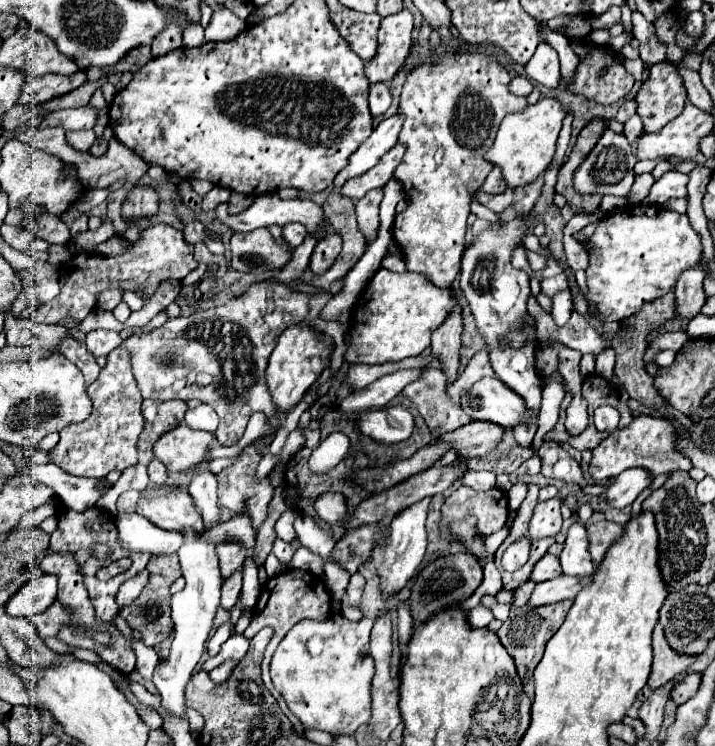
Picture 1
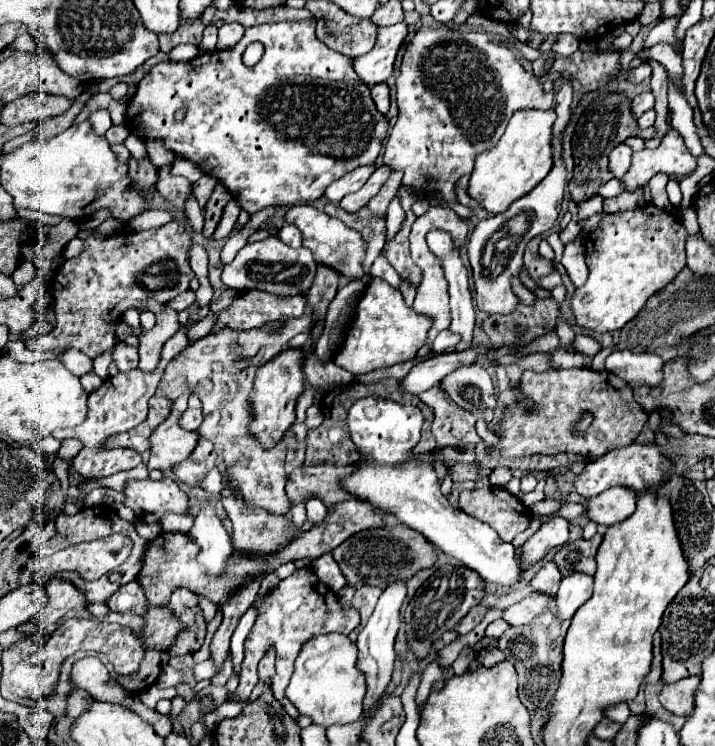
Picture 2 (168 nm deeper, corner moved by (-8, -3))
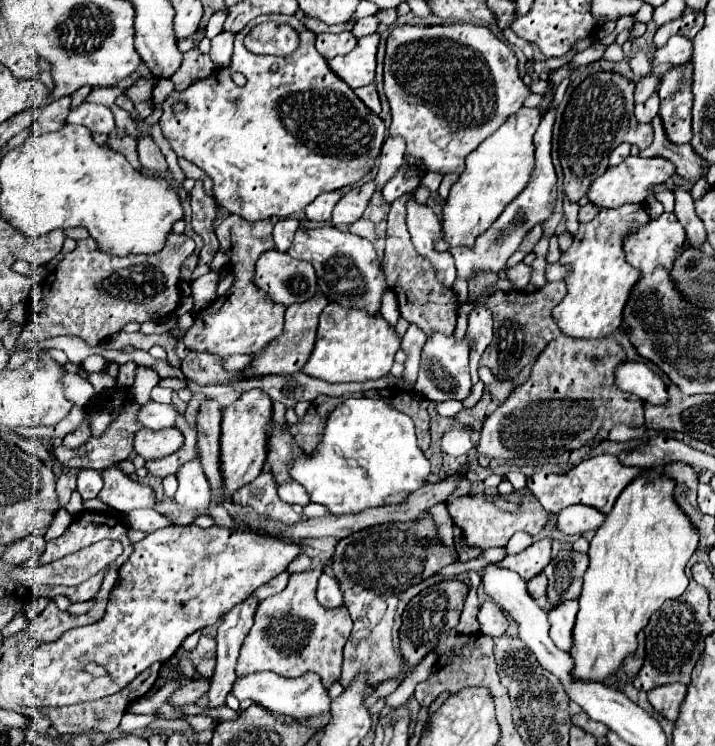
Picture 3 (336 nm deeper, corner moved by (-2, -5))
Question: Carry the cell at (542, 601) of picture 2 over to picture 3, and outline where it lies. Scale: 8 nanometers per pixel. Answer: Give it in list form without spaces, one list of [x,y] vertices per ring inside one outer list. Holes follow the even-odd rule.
[[[486,600],[478,612],[478,624],[480,624],[480,634],[502,636],[508,628],[508,618],[494,600]]]

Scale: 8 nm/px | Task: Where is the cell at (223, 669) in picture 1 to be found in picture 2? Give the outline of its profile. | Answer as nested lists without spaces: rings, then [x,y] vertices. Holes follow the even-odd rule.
[[[310,568],[296,570],[290,578],[282,580],[270,594],[260,596],[258,602],[258,620],[248,634],[244,642],[244,660],[242,660],[242,670],[240,670],[240,684],[234,694],[228,694],[230,702],[246,702],[258,682],[258,672],[256,664],[262,658],[262,654],[274,644],[276,648],[276,674],[273,676],[273,694],[275,698],[284,706],[288,716],[294,720],[300,716],[296,707],[284,696],[284,690],[288,686],[290,674],[292,674],[292,664],[306,642],[306,638],[312,638],[314,634],[326,634],[326,632],[338,632],[338,634],[350,634],[358,624],[360,624],[360,614],[356,608],[342,610],[338,606],[336,594],[324,586],[316,574]]]

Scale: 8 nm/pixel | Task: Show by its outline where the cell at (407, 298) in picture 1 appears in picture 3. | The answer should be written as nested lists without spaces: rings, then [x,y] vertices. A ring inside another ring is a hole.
[[[328,304],[320,314],[314,350],[302,372],[324,382],[366,382],[382,378],[394,364],[394,354],[400,350],[400,338],[394,328],[380,316],[368,316],[360,310],[346,310],[338,304]]]

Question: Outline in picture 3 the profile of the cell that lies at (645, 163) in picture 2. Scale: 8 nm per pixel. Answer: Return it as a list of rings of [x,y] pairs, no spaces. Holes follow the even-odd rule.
[[[630,156],[628,160],[624,160],[622,164],[618,164],[616,168],[610,166],[600,178],[596,178],[588,190],[588,200],[598,206],[600,210],[604,208],[618,208],[622,204],[628,202],[644,202],[646,200],[646,192],[652,186],[662,184],[664,180],[668,180],[670,176],[674,176],[676,168],[670,160],[664,158],[642,158],[642,156]]]

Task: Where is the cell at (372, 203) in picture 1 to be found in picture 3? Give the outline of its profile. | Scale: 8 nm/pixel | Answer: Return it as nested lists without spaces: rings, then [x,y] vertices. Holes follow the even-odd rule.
[[[388,136],[382,152],[380,152],[380,166],[376,174],[376,188],[384,188],[384,184],[394,176],[394,172],[402,166],[404,162],[404,152],[406,152],[406,142],[402,136]]]

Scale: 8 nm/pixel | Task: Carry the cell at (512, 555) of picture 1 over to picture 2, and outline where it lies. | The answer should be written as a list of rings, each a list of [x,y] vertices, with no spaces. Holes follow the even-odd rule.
[[[562,516],[550,518],[546,524],[540,526],[538,532],[532,534],[532,538],[522,546],[522,558],[526,562],[526,568],[532,568],[540,558],[544,558],[550,550],[560,548],[568,542],[568,520]]]

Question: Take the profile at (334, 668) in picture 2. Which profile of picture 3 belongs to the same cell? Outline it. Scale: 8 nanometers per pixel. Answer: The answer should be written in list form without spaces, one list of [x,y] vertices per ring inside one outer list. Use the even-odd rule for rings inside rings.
[[[256,672],[242,678],[236,678],[232,686],[232,694],[242,702],[246,698],[256,700],[264,708],[280,714],[288,714],[292,718],[308,718],[330,710],[330,696],[328,690],[320,684],[320,678],[312,672],[300,676],[300,678],[280,678],[272,672]]]

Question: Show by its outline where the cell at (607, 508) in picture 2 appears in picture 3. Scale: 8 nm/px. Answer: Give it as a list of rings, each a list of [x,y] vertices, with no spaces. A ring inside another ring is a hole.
[[[584,504],[568,506],[558,512],[556,528],[566,536],[584,534],[588,530],[596,530],[604,522],[604,518],[606,516],[602,512],[596,512],[596,508],[588,508]]]

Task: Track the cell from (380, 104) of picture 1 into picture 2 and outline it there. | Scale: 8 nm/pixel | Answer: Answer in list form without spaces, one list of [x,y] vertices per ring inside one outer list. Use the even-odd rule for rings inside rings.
[[[378,84],[378,86],[372,86],[372,100],[376,102],[376,108],[378,112],[386,114],[388,108],[390,108],[390,88],[388,84]]]

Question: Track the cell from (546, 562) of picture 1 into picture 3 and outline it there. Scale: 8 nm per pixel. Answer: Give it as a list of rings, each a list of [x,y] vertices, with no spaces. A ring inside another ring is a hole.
[[[538,574],[534,576],[530,582],[528,582],[528,592],[530,596],[538,602],[538,606],[542,606],[544,610],[548,610],[548,598],[546,598],[546,586],[548,586],[548,580],[544,574]]]

